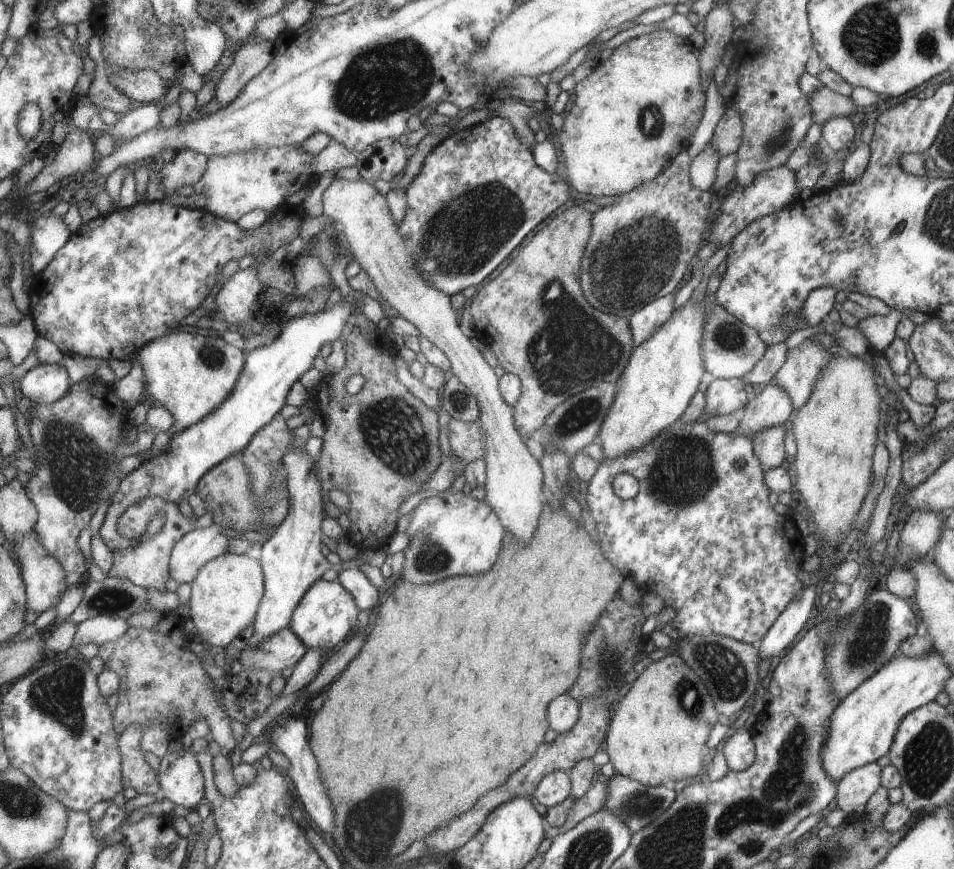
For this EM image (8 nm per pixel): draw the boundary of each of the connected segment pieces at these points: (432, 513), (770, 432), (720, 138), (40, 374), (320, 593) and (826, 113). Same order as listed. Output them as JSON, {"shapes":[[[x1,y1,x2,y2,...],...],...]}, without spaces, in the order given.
{"shapes":[[[451,488,439,492,437,496,422,500,415,508,414,515,407,527,410,543,405,548,405,562,402,567,404,573,401,578,404,582,413,585,427,585,458,575,486,574,494,566,494,562,499,560,506,536,499,515,485,501,479,502,470,495,465,495,462,490,455,494,452,492]],[[783,425,770,427,753,436,753,451,764,472,768,472,774,467,780,467,784,459,789,458,784,451,784,435,786,433,788,433,787,426]],[[731,104,718,121,710,145,715,146,722,158,727,154,737,152,742,141,743,120,739,108,735,104]],[[40,363,26,372,16,387,24,403,49,405,70,392,72,382,60,363]],[[320,579,296,605,289,627,308,648,334,648,348,636,350,630,356,628,359,610,355,598,337,580,330,582]],[[826,85,815,90,810,98,810,106,813,112,812,116,818,124,826,122,829,118,835,116,852,116,858,107,855,102,847,96,833,91]]]}

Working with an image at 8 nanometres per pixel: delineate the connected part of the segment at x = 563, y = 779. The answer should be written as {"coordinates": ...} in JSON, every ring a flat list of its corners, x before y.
{"coordinates":[[557,770,547,774,546,777,540,781,538,788,536,788,532,796,546,806,546,808,554,805,565,805,571,794,571,777,567,771]]}

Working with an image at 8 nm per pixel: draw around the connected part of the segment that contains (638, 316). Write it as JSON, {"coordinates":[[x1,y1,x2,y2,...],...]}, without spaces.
{"coordinates":[[670,293,643,309,637,310,630,316,630,325,633,334,633,344,639,347,648,340,656,330,667,323,674,312,674,294]]}

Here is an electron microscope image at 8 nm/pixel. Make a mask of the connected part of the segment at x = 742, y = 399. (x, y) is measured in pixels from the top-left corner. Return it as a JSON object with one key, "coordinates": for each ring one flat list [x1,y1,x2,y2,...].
{"coordinates":[[738,377,714,379,705,392,706,406,703,413,708,416,740,415,753,396,744,391,745,382]]}

